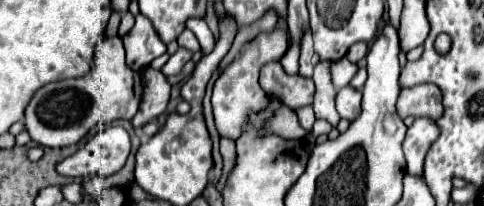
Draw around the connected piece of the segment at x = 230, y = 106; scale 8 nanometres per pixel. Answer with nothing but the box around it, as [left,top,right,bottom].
[212,18,288,140]

